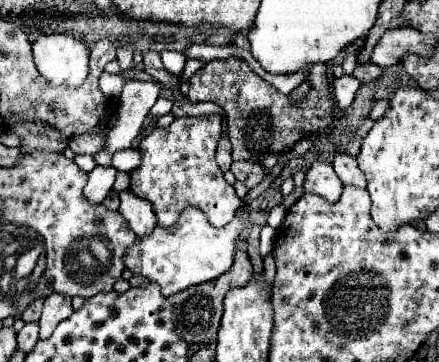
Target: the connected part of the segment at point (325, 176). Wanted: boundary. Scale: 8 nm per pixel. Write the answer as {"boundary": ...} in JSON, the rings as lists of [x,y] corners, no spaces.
{"boundary":[[[314,162],[312,168],[306,172],[304,190],[322,196],[328,202],[338,202],[342,188],[344,188],[342,180],[336,176],[332,164],[328,162]]]}

